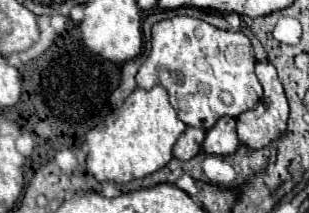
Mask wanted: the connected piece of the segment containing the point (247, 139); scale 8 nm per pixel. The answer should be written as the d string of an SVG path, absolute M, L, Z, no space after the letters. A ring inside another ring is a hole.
M265 61L265 63L257 63L255 65L255 75L263 87L263 99L257 103L255 109L249 109L245 111L243 115L237 117L237 135L239 135L239 141L247 147L253 147L253 149L261 149L265 145L269 145L273 139L281 137L287 129L287 115L289 115L289 103L287 103L287 97L283 93L283 87L281 87L281 81L277 77L277 69Z

